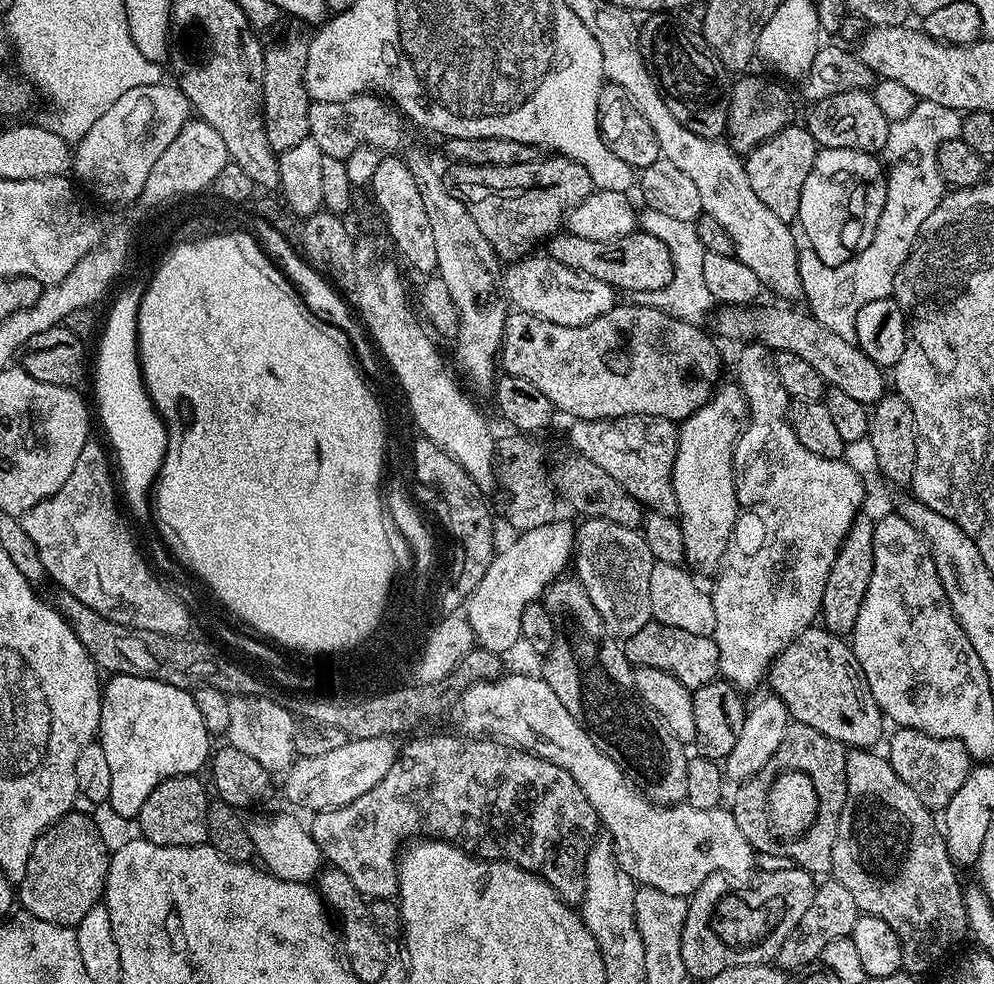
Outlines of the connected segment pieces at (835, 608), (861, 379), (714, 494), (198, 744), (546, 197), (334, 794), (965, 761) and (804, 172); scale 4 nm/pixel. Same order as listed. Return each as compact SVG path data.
M861 514L850 526L838 550L838 558L834 558L834 566L830 566L826 590L822 590L819 619L823 627L835 636L847 637L854 630L866 598L866 586L870 586L870 574L874 574L874 520L867 514Z
M796 306L780 307L784 308L772 308L769 312L760 313L748 312L752 310L724 310L721 311L724 313L720 316L720 324L732 332L748 336L744 338L755 337L770 350L798 354L798 358L810 362L810 366L814 366L814 370L822 374L825 385L844 390L865 406L875 405L876 401L886 395L885 369L879 368L857 344L846 342L846 338L841 338L839 334L834 334L834 330L822 326L822 322L818 322L807 311L799 312Z
M724 382L717 387L710 399L694 415L685 418L678 428L678 446L674 458L672 485L674 486L676 510L682 530L684 558L697 573L715 573L719 569L720 561L724 559L724 552L732 540L732 531L736 525L738 511L736 477L732 475L732 449L736 446L736 439L740 437L748 413L748 405L744 403L744 394L740 390L739 383L727 384Z
M113 675L109 680L112 681L109 684L107 681L102 688L98 733L98 742L102 750L106 750L110 766L110 798L107 807L113 808L120 816L136 818L142 810L142 802L150 798L150 790L154 790L154 786L166 782L166 778L199 773L199 768L209 763L210 733L202 722L202 714L198 714L198 706L189 689L137 676Z
M573 160L568 161L568 165L564 167L559 187L548 192L530 194L528 197L502 199L498 195L467 192L458 186L450 186L448 189L450 194L454 194L454 198L458 198L458 202L466 206L466 210L470 210L470 218L474 218L478 230L486 234L486 242L490 242L497 257L504 262L519 260L529 255L535 249L532 248L535 244L542 244L557 235L565 223L566 213L578 206L578 202L582 202L594 190L586 166Z
M391 736L378 738L349 738L338 750L327 754L301 756L287 769L284 780L284 796L292 804L305 808L308 814L325 812L331 808L341 808L354 798L362 798L366 790L372 790L382 782L386 770L394 764L398 755L397 741Z
M897 727L896 733L892 737L889 735L888 752L886 759L888 765L918 794L918 798L930 810L942 810L954 798L954 793L966 782L966 774L974 766L972 755L968 752L968 747L954 738L938 738L926 734L922 730L913 728Z
M789 126L783 128L774 138L765 144L759 144L755 150L747 153L744 160L746 178L750 178L750 186L754 194L774 213L777 218L789 222L795 221L800 214L802 202L802 186L806 186L806 177L810 175L810 166L814 166L814 158L818 151L816 139L808 132L807 127Z

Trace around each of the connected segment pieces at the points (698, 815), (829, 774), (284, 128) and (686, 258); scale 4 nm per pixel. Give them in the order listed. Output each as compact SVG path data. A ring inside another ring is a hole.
M516 672L513 676L501 674L494 680L481 680L478 684L471 684L469 688L464 689L458 697L458 705L460 704L460 724L465 733L472 738L499 738L503 743L512 745L513 748L521 748L524 752L532 752L538 758L542 758L546 762L550 762L554 766L558 766L562 770L566 770L566 774L570 774L570 778L574 778L574 782L578 782L578 786L582 790L582 794L586 794L586 802L590 802L590 806L594 806L596 817L600 819L603 831L607 833L612 842L612 849L616 852L618 862L622 866L622 870L626 870L626 874L630 874L630 878L636 881L637 885L645 888L657 888L662 890L662 894L674 894L685 898L691 897L692 893L697 892L702 886L702 882L706 878L710 878L716 872L725 874L733 874L732 872L748 872L752 868L752 856L754 850L746 842L746 838L742 838L742 830L738 830L738 822L734 822L731 811L727 807L711 808L710 810L698 810L694 806L690 806L687 802L683 804L669 804L661 806L652 803L636 789L636 783L627 776L622 770L622 766L618 766L618 762L614 762L614 758L606 758L606 754L602 754L602 750L598 750L598 746L594 742L594 738L589 734L583 726L576 721L574 714L570 714L570 710L566 710L566 706L562 706L562 702L558 702L558 694L554 694L554 690L550 690L550 686L539 675L523 676L522 673Z
M789 723L782 746L778 746L775 763L781 769L789 765L812 770L816 775L814 790L817 791L817 816L815 822L796 839L789 839L783 846L793 865L805 868L807 872L819 874L831 873L832 870L832 843L836 841L836 831L840 825L840 815L844 803L848 801L848 779L846 778L846 758L848 752L842 750L835 740L826 738L818 730L805 724Z
M288 32L281 40L270 43L264 49L264 73L262 74L262 94L264 103L264 129L266 142L278 154L290 150L290 146L298 146L298 142L309 139L310 101L304 85L304 71L308 57L307 35L300 32Z
M645 207L639 213L638 224L641 229L654 238L664 240L672 255L672 280L665 288L659 288L653 292L637 292L634 300L637 304L648 304L651 308L662 310L679 320L685 320L691 324L700 324L703 316L714 306L710 290L706 290L706 281L702 279L702 258L705 248L698 238L698 230L695 223L682 218L670 218L662 214L662 210L654 210Z

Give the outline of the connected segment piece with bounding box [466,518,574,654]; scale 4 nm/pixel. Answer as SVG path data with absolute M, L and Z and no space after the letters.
M563 518L551 520L546 526L538 526L529 532L519 533L513 544L499 549L493 556L486 574L482 574L482 582L466 601L466 619L472 632L476 635L476 644L485 652L505 654L516 643L521 643L522 614L526 606L537 603L555 580L561 579L564 563L571 561L574 556L574 528L568 525Z

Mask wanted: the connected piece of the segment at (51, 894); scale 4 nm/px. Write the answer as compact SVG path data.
M73 810L61 820L56 820L34 842L30 850L30 858L26 862L26 874L18 885L18 904L21 909L34 918L42 918L42 922L54 922L63 928L75 928L90 914L94 905L101 903L104 895L104 883L108 877L108 861L110 847L104 841L100 828L88 816L79 810Z

